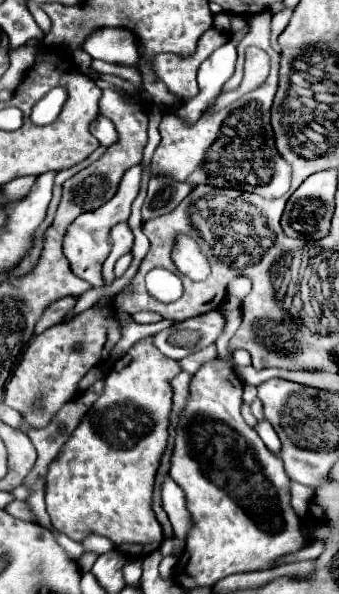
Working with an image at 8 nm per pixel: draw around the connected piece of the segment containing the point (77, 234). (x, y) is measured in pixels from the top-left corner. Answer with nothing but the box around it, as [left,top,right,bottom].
[64,165,142,287]

